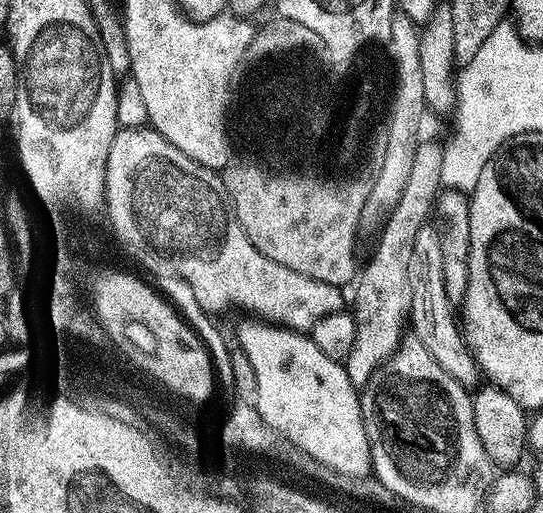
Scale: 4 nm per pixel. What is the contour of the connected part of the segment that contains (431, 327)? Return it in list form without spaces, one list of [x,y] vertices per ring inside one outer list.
[[[427,227],[420,231],[416,237],[416,247],[414,248],[414,308],[409,312],[409,320],[414,321],[413,334],[418,336],[428,347],[432,359],[448,371],[468,391],[479,388],[478,377],[480,370],[478,358],[470,350],[468,341],[464,336],[463,326],[456,316],[456,309],[452,306],[452,299],[446,290],[444,283],[444,255],[440,251],[439,230]]]

